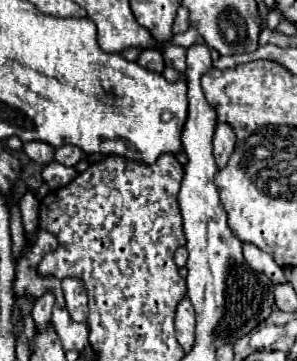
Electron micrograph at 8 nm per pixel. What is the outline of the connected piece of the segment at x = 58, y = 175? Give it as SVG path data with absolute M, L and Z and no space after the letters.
M50 162L44 166L42 170L42 178L44 182L50 186L50 190L58 190L62 186L66 186L78 172L74 168L68 168L64 164L58 164L58 162Z

